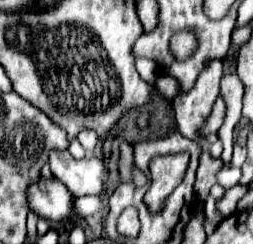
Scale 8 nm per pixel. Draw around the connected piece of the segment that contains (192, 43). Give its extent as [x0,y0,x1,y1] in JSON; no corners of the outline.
[170,29,198,61]

